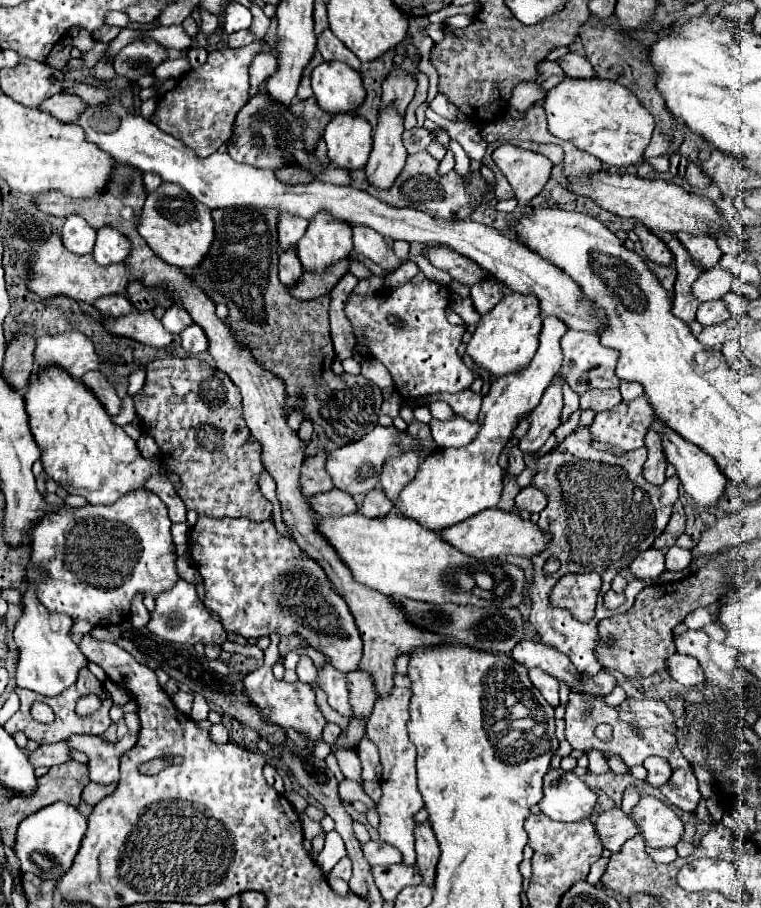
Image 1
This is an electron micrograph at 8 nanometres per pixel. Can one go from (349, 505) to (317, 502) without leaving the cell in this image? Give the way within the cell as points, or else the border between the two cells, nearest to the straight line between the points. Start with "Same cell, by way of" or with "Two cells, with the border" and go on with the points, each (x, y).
Same cell, by way of (333, 500)

